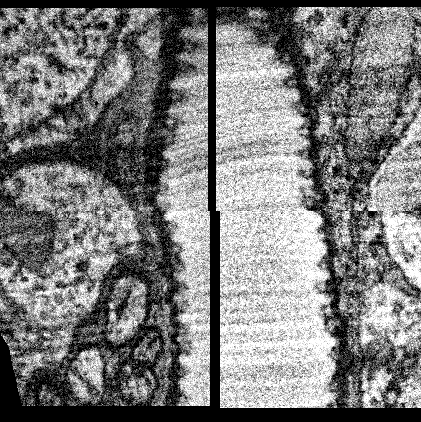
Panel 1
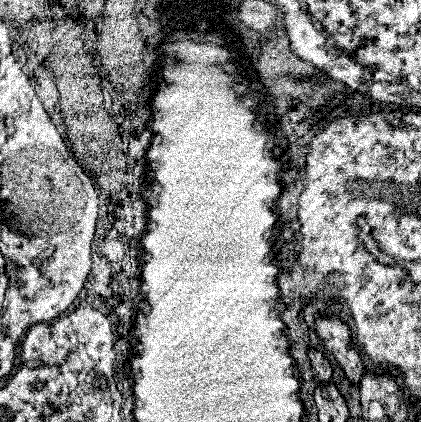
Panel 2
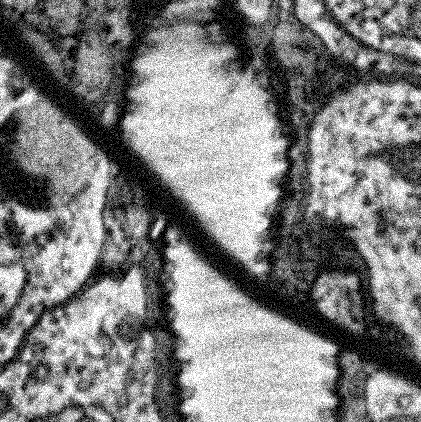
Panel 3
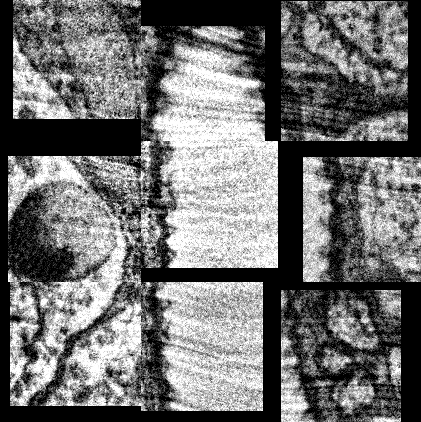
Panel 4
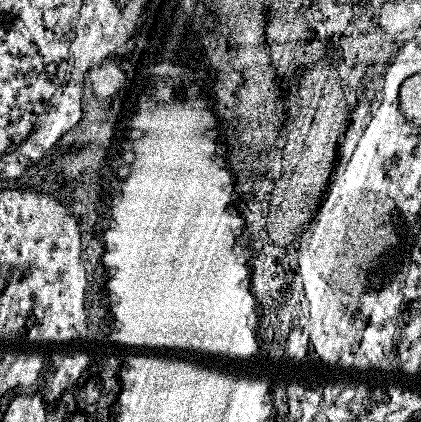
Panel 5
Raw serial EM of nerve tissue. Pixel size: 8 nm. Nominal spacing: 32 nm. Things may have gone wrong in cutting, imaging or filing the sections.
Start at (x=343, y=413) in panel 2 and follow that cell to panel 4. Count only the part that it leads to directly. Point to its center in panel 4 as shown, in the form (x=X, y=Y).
(x=354, y=389)

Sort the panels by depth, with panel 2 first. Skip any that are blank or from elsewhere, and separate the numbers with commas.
2, 5, 3, 4, 1

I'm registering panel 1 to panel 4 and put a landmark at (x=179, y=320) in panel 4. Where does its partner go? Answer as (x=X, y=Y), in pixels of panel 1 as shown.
(x=309, y=305)

